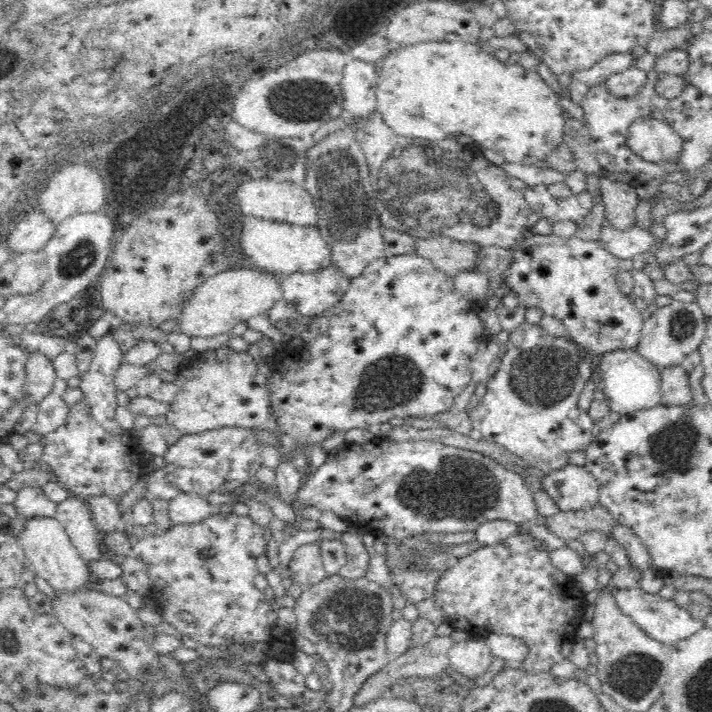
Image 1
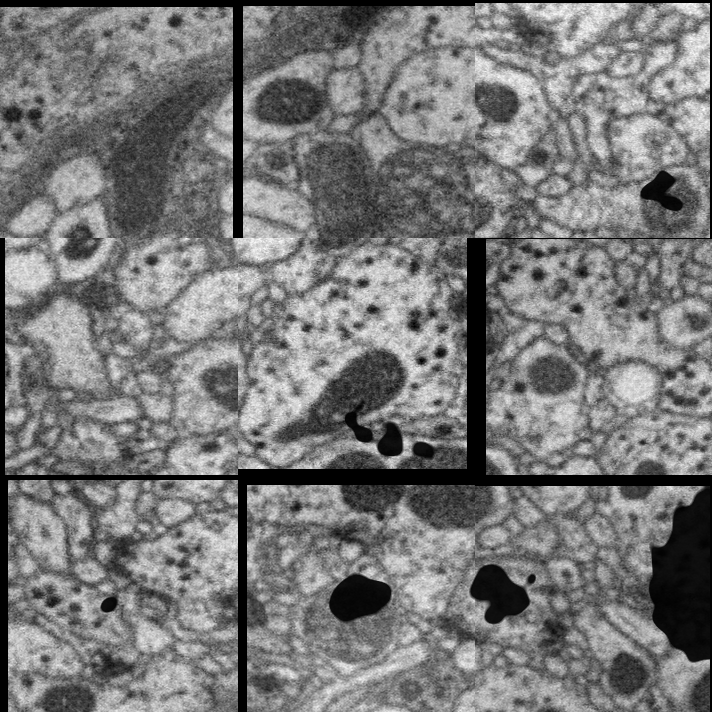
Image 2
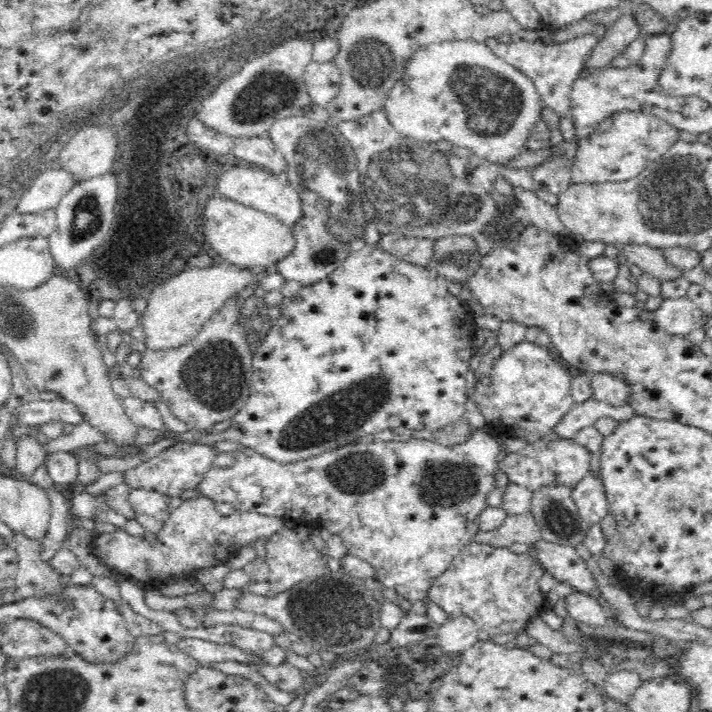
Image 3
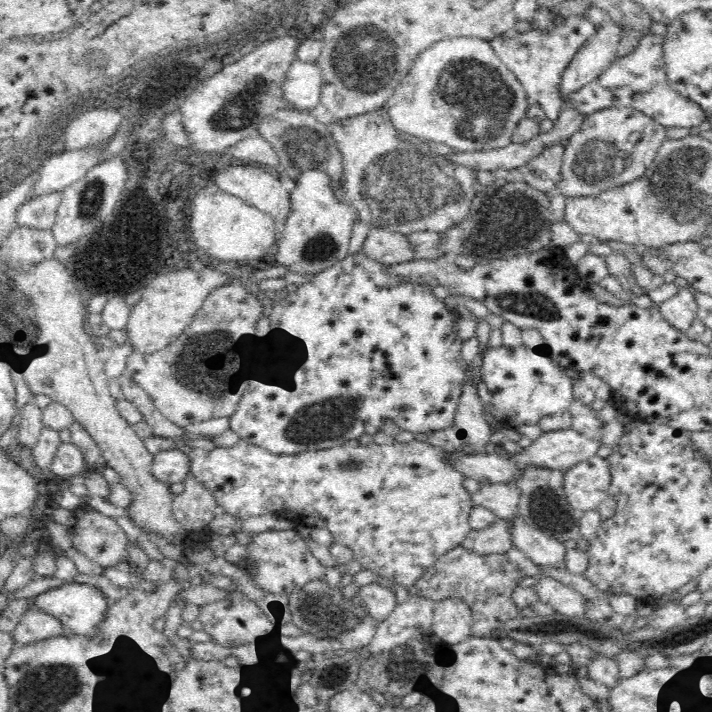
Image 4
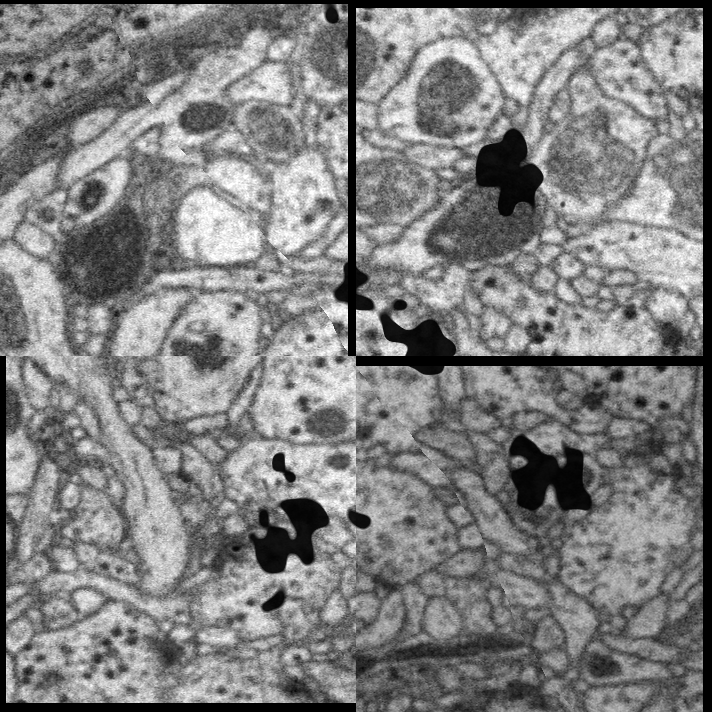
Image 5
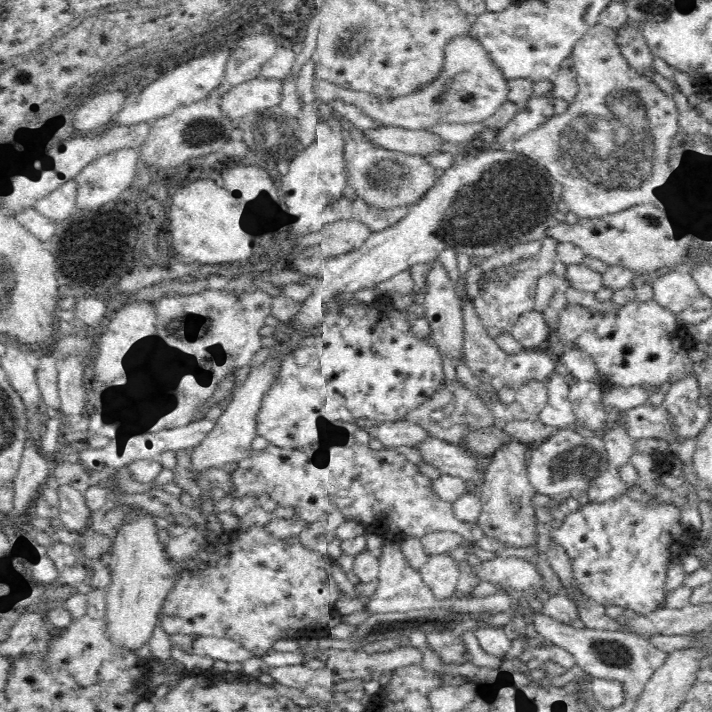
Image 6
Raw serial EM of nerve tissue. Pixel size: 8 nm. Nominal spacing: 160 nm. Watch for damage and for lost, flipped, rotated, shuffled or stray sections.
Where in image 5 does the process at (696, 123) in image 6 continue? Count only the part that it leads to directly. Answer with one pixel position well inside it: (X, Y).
(688, 185)

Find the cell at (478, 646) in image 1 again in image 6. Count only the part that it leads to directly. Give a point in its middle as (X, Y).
(442, 574)

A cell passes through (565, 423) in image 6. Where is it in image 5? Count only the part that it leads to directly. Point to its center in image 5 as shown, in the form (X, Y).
(552, 439)

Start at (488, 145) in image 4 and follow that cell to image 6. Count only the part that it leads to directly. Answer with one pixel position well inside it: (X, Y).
(471, 89)

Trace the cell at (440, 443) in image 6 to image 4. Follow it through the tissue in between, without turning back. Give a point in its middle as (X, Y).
(543, 552)

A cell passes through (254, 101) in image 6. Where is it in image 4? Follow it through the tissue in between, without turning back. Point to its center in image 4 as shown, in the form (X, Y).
(303, 87)

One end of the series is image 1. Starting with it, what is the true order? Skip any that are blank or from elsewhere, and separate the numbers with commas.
1, 2, 3, 4, 5, 6

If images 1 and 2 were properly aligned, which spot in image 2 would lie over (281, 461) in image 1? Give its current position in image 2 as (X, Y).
(273, 455)

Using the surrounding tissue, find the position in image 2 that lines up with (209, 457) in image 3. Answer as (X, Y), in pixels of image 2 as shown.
(214, 457)

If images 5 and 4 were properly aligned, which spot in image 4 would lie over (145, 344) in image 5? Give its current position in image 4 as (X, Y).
(148, 333)

